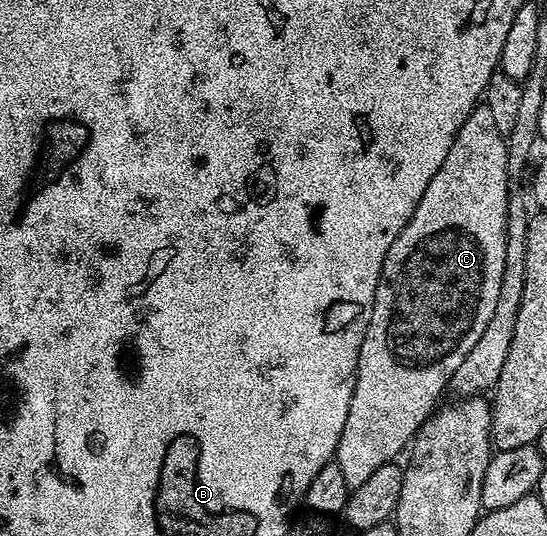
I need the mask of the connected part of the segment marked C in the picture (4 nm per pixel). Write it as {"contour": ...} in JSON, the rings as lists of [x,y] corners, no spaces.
{"contour":[[[478,106],[462,122],[462,130],[454,138],[454,146],[450,146],[450,154],[446,154],[446,162],[438,166],[438,174],[430,178],[430,186],[426,186],[426,194],[422,194],[422,202],[418,202],[418,210],[406,222],[402,234],[394,238],[394,246],[386,254],[382,262],[382,274],[378,282],[378,290],[374,294],[374,306],[372,317],[368,323],[368,329],[362,342],[362,350],[356,367],[356,389],[350,398],[350,414],[346,414],[346,426],[342,426],[342,438],[336,447],[334,462],[342,470],[349,489],[362,486],[374,470],[383,464],[391,464],[397,459],[400,451],[411,445],[420,427],[427,422],[434,409],[441,403],[440,395],[446,392],[451,382],[451,376],[466,359],[466,354],[474,350],[478,338],[482,336],[483,330],[490,323],[490,318],[497,309],[498,294],[501,293],[502,276],[506,267],[506,224],[507,224],[507,200],[508,200],[508,174],[507,174],[507,142],[505,137],[498,130],[490,110]]]}

